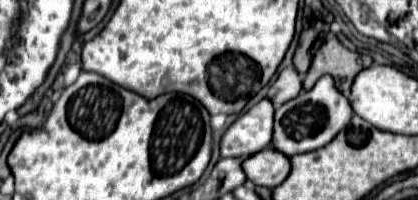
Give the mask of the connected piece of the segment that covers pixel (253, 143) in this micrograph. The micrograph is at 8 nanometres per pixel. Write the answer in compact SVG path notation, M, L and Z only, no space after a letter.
M264 98L228 126L220 140L220 156L248 158L264 150L272 140L272 124L274 106L268 102L268 98Z

